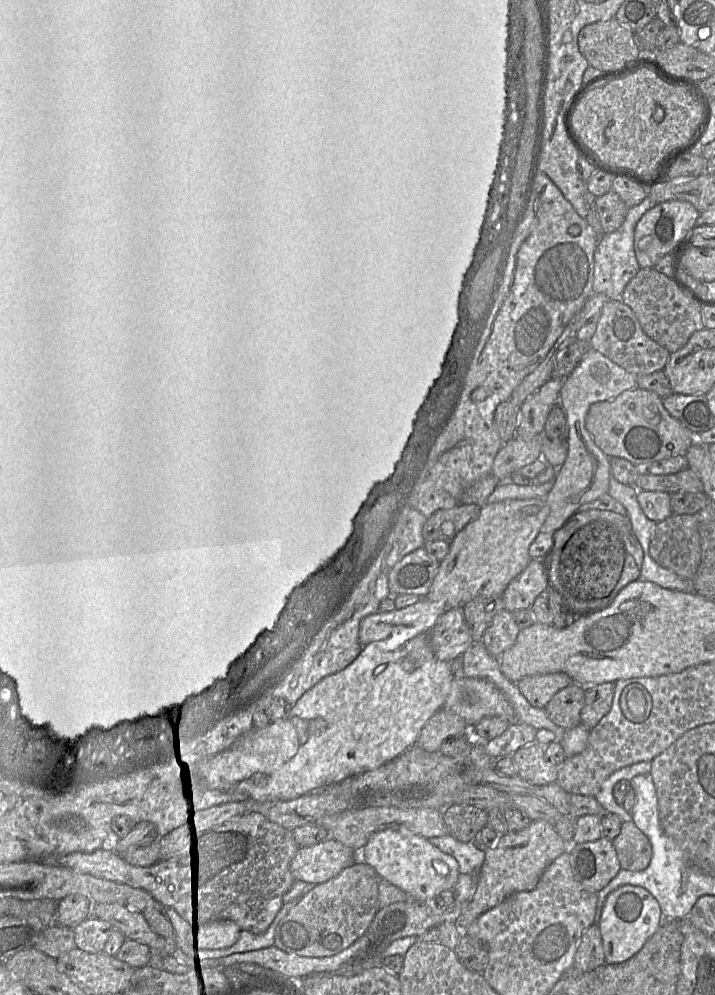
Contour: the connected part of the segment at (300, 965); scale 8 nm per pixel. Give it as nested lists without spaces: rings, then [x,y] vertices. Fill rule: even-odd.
[[[362,935],[347,949],[329,957],[302,957],[286,953],[275,946],[244,953],[235,953],[223,957],[223,961],[252,963],[276,971],[286,977],[302,978],[311,973],[334,971],[352,958],[368,944],[366,935]]]

